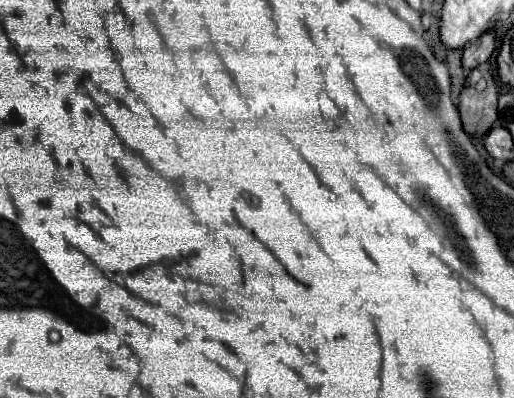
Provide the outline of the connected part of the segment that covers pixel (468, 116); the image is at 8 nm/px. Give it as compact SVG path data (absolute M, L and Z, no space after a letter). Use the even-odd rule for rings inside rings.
M473 70L459 94L459 114L463 130L471 138L481 138L497 120L497 86L493 88L491 72ZM495 100L495 106L493 106Z

